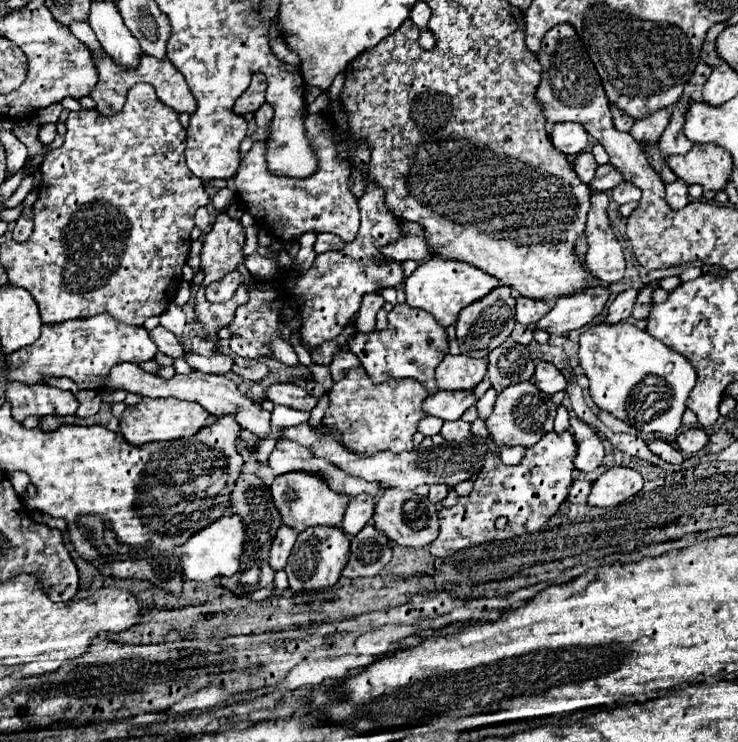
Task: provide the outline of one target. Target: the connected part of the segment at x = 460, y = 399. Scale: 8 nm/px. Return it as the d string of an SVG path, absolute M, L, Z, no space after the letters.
M439 390L435 396L427 396L425 412L441 420L459 420L463 412L471 408L475 402L477 396L471 390L463 390L463 392Z

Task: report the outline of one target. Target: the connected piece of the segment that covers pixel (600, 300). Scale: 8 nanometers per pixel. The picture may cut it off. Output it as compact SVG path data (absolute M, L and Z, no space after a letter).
M593 284L571 296L561 296L555 308L537 322L537 328L557 336L565 336L571 330L579 330L603 312L609 296L609 288L601 284Z

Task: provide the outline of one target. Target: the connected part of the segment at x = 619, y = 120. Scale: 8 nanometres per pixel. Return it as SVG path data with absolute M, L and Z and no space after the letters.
M611 104L611 114L613 114L613 126L617 130L621 130L621 132L629 132L631 130L631 126L633 126L635 120L631 120L629 114L625 114L623 110L619 110L615 104Z

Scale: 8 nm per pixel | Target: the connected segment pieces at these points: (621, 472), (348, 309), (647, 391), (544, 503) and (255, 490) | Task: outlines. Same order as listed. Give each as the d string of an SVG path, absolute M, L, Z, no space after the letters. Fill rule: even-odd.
M611 468L603 472L591 486L589 506L611 508L635 496L643 488L643 478L633 468Z
M367 182L365 196L359 200L359 210L361 210L361 230L357 238L341 252L329 250L323 254L317 254L313 266L297 276L297 280L287 280L289 292L297 298L301 304L301 316L303 316L303 326L301 326L301 338L305 346L313 348L323 344L325 340L333 340L341 334L341 330L353 320L353 316L359 310L361 298L367 292L377 292L379 284L387 284L391 288L399 288L403 282L403 270L399 262L383 264L379 266L375 258L381 254L381 248L389 242L395 242L401 236L399 220L385 208L383 192L377 188L377 184Z
M629 322L591 326L581 334L579 346L579 362L589 378L591 398L599 408L611 412L615 418L645 434L675 434L681 428L681 416L687 408L685 402L697 382L697 372L685 356L667 348L663 342Z
M551 432L545 440L539 440L533 448L527 448L527 454L521 464L505 466L493 452L485 456L485 468L481 476L475 480L473 492L453 508L439 512L439 536L431 544L431 554L437 558L447 558L461 548L469 548L471 544L481 544L487 540L507 540L511 536L519 536L525 530L535 532L541 530L551 516L559 510L561 502L569 494L569 486L573 482L573 458L577 454L577 444L571 432L555 434ZM505 516L509 520L505 530L495 528L495 520Z
M241 474L241 478L235 484L235 490L231 494L229 514L243 516L243 520L249 528L247 544L245 544L245 552L241 558L241 568L239 568L237 576L217 578L215 584L231 590L235 596L245 596L251 602L261 602L261 600L269 598L273 592L273 570L269 568L269 544L273 542L273 536L275 536L277 528L281 526L281 516L269 496L269 488L257 476L245 476L245 474Z

